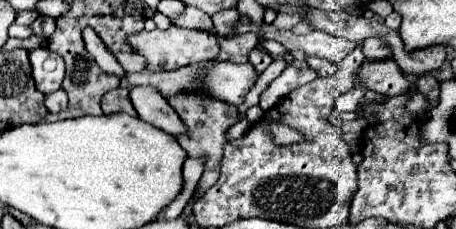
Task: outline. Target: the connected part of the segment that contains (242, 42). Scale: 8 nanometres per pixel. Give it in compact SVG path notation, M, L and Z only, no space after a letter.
M218 34L218 44L220 44L220 52L214 60L218 62L236 62L236 64L244 64L248 62L248 52L256 46L256 36L222 36Z

